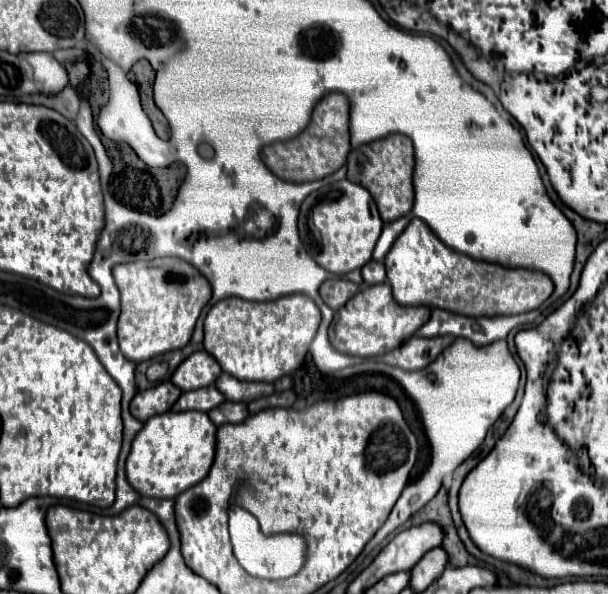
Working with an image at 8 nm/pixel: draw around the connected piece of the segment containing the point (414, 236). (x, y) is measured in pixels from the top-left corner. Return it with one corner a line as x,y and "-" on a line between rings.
413,218
385,256
387,282
403,306
443,308
463,316
523,314
539,308
553,292
551,278
537,270
505,268
447,248
427,224

